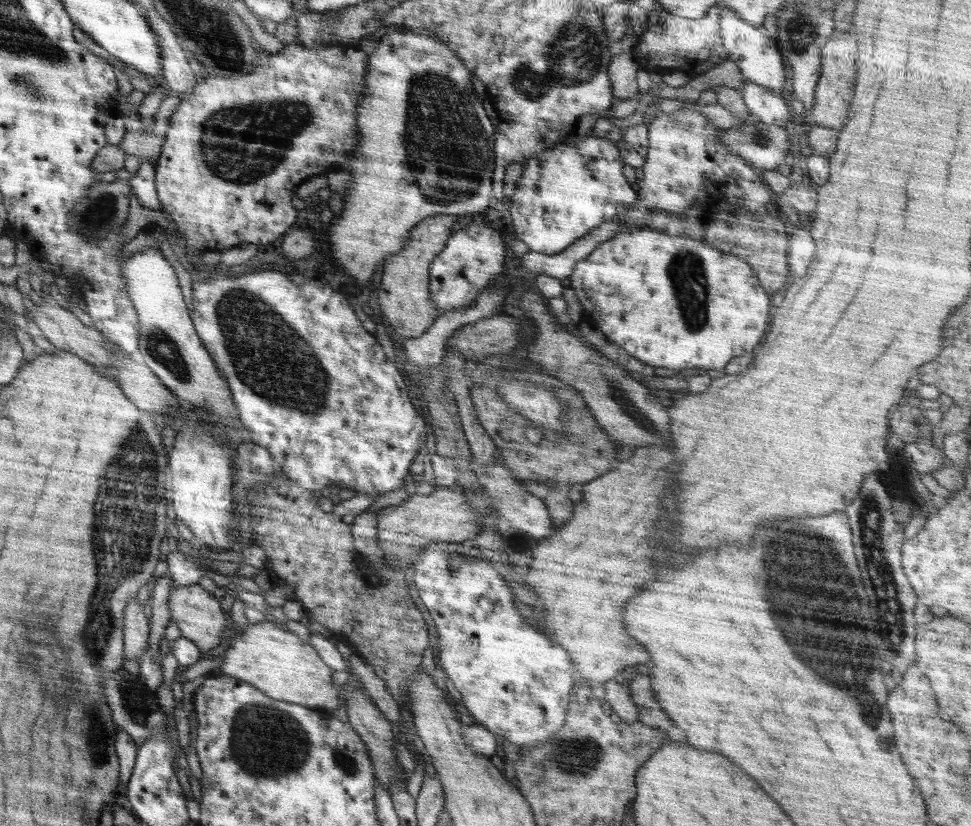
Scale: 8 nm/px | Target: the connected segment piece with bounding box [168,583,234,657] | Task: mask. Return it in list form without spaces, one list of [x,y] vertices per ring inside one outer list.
[[[198,583],[188,587],[172,587],[168,606],[170,607],[170,621],[177,624],[183,638],[190,640],[202,652],[202,657],[210,656],[209,652],[221,643],[222,632],[234,626],[234,621],[223,612],[215,596],[203,590]]]

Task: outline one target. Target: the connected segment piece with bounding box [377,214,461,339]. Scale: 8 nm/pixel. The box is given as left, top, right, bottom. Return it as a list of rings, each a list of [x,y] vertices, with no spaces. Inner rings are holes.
[[[444,214],[420,221],[409,231],[406,248],[388,257],[384,263],[382,279],[377,289],[378,302],[381,312],[401,339],[422,336],[437,317],[430,300],[429,270],[432,261],[445,248],[452,234],[450,229],[456,220],[461,220],[461,217]]]

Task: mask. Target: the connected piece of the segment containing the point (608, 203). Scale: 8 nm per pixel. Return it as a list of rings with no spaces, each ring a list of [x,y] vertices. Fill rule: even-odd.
[[[591,134],[578,144],[572,144],[566,139],[527,160],[514,194],[507,199],[517,239],[522,240],[530,251],[558,254],[588,235],[594,226],[600,226],[602,220],[612,220],[614,216],[630,210],[632,204],[638,202],[638,196],[622,176],[625,164],[619,154],[616,144]]]

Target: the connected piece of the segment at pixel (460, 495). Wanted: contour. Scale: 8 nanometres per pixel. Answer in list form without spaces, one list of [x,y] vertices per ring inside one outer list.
[[[453,485],[440,487],[429,495],[414,495],[400,505],[390,505],[376,511],[378,517],[378,546],[384,552],[398,556],[404,551],[410,554],[409,562],[416,561],[416,555],[422,553],[428,543],[462,543],[474,539],[482,528],[482,519],[468,503],[464,489]]]

